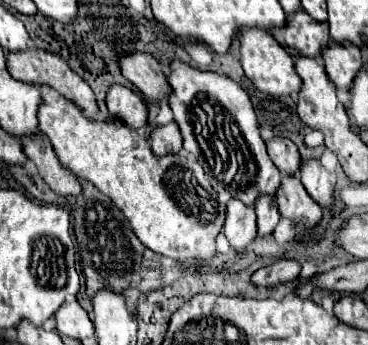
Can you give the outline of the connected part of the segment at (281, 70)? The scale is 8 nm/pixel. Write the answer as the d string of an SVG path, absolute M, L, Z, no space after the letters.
M252 28L246 32L240 32L240 62L244 68L244 74L254 82L254 86L270 96L290 96L300 90L300 76L294 70L294 60L290 54L262 28Z

